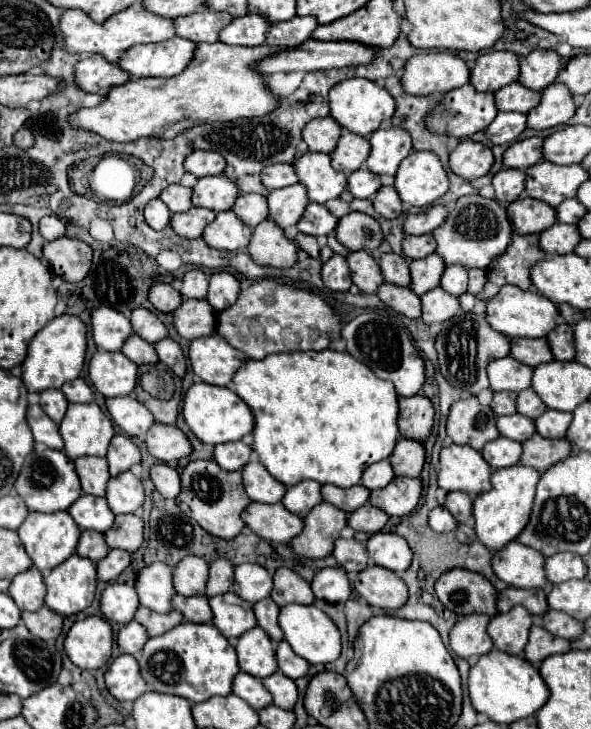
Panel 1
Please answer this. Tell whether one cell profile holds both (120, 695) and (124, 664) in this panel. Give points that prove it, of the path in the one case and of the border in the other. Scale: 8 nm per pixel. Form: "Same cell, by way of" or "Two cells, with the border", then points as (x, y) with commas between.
Same cell, by way of (117, 674)

